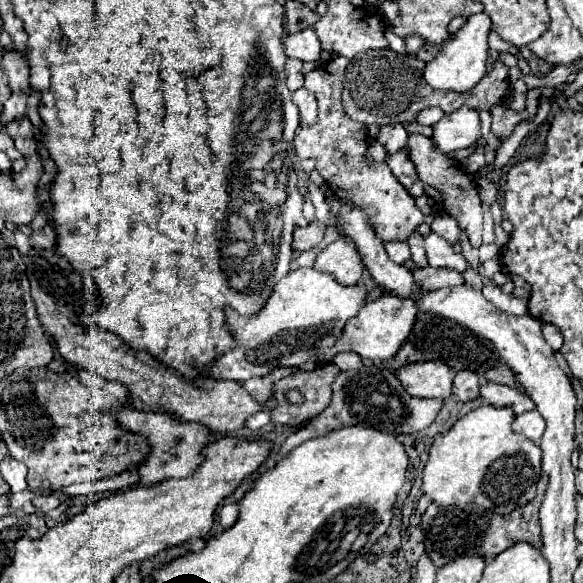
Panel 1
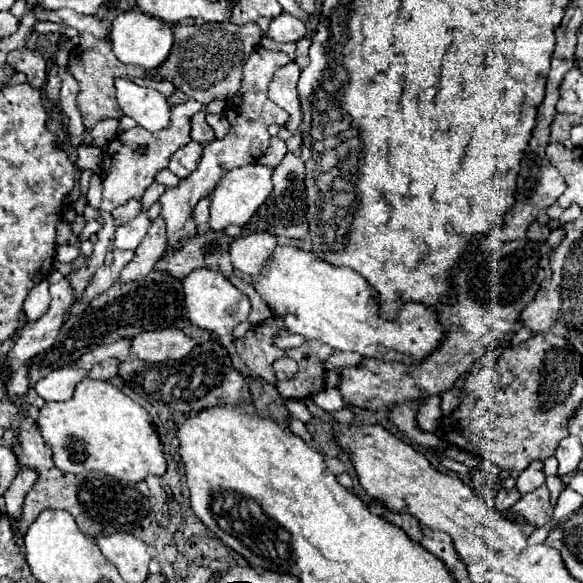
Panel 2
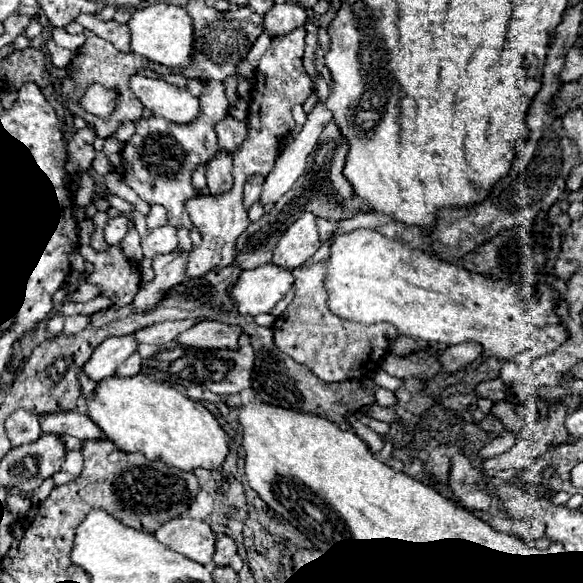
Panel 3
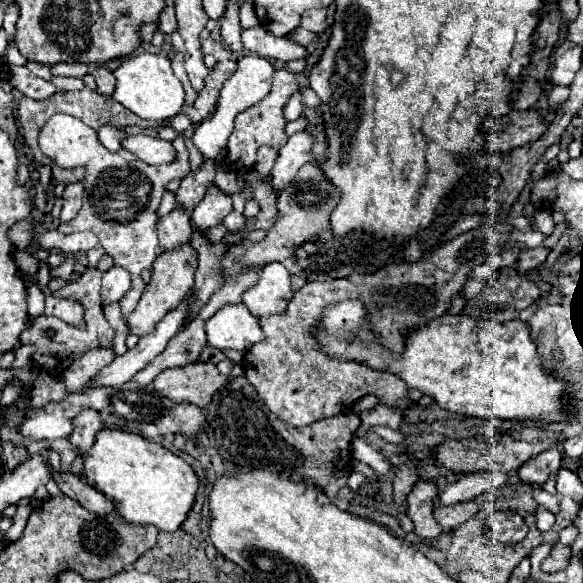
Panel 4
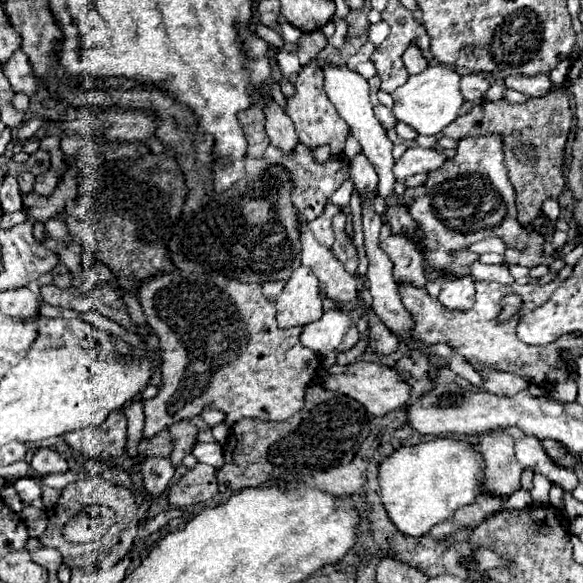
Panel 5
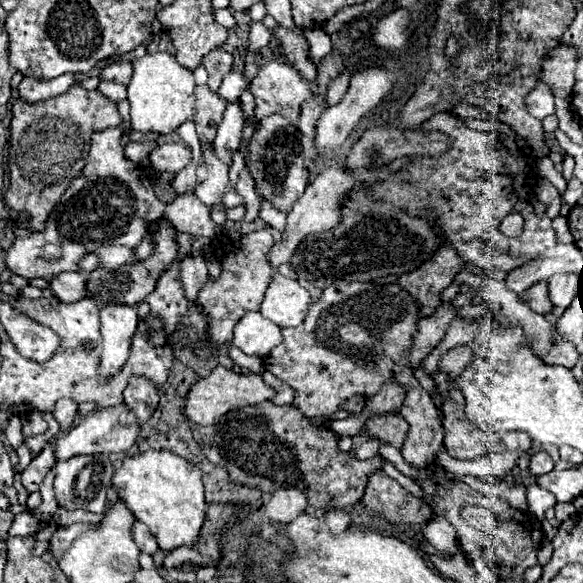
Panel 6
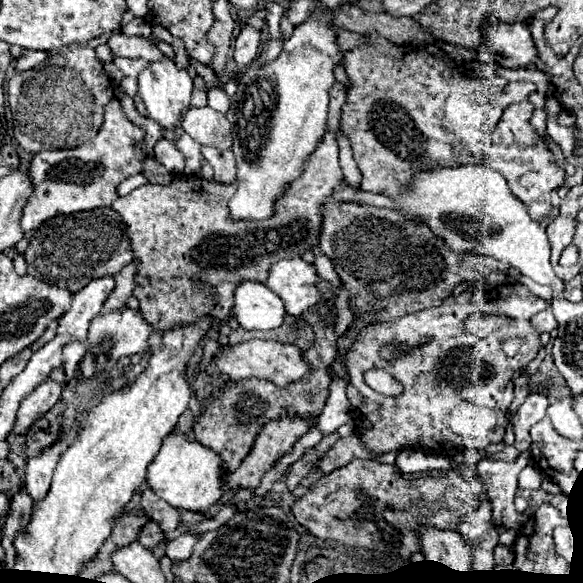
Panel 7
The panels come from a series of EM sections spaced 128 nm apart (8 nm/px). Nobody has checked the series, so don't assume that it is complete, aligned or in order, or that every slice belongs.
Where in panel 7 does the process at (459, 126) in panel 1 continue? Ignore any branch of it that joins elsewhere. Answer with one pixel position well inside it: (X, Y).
(207, 127)

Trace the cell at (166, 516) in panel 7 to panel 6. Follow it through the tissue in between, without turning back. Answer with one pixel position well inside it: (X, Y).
(143, 537)

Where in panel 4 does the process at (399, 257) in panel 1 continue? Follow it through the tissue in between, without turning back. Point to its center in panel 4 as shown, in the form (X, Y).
(210, 213)

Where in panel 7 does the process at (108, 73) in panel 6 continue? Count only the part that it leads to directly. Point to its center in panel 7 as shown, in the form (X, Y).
(122, 47)

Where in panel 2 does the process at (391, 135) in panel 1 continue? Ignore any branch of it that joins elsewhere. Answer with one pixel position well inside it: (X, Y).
(202, 132)

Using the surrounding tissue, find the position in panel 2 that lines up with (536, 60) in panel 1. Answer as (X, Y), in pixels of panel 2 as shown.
(57, 26)

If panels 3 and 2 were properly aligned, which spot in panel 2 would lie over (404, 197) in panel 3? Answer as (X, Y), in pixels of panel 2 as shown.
(377, 233)

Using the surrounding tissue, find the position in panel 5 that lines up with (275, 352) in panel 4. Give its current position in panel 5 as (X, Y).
(299, 352)

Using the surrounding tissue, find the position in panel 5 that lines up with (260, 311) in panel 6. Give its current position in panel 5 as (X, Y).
(316, 311)

